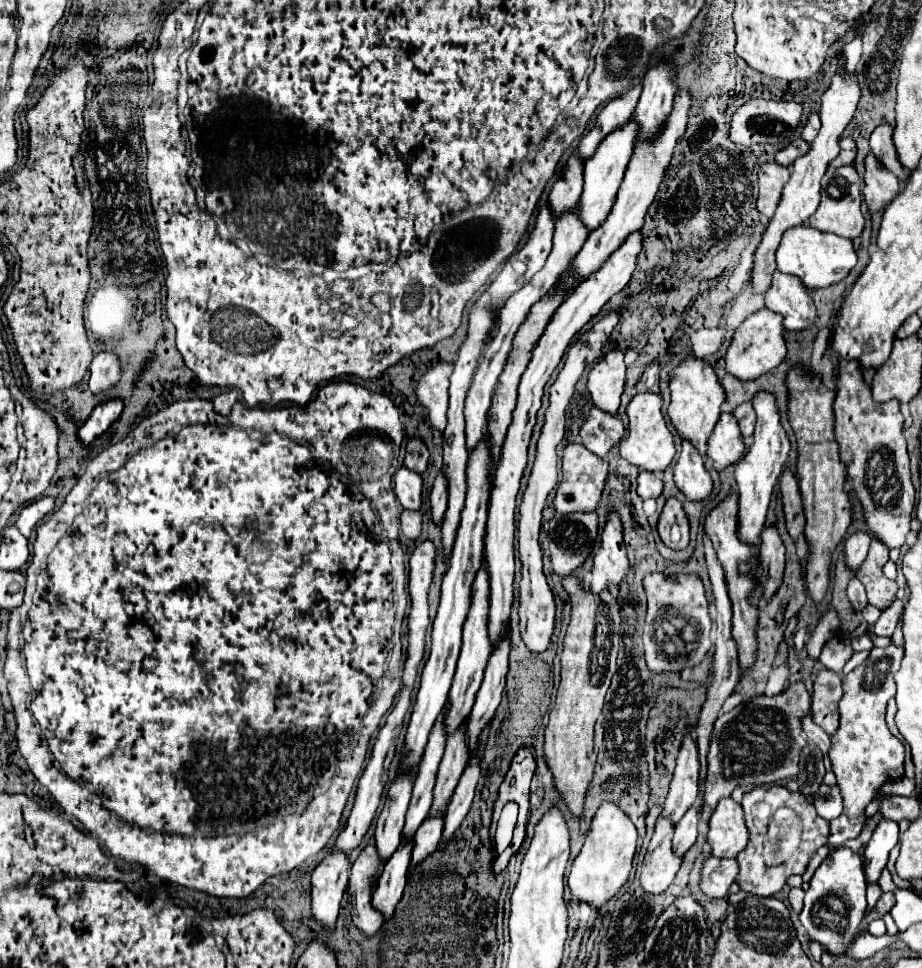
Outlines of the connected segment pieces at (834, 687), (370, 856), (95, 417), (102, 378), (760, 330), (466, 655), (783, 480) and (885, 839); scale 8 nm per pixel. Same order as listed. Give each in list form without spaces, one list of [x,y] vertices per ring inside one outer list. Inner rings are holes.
[[[822,669],[816,675],[812,691],[812,719],[828,735],[838,729],[838,701],[842,699],[842,677],[836,671]]]
[[[370,839],[370,843],[360,851],[358,859],[354,861],[350,869],[350,883],[348,883],[348,901],[350,901],[350,913],[354,925],[364,931],[364,935],[374,935],[382,923],[384,915],[372,905],[372,891],[374,881],[380,869],[384,867],[384,861],[380,861],[380,855],[376,853],[376,843]]]
[[[108,399],[94,407],[94,411],[90,413],[86,421],[96,421],[96,437],[102,435],[120,417],[122,407],[124,407],[122,399]]]
[[[100,351],[94,355],[90,365],[90,389],[102,393],[116,385],[120,379],[120,359],[116,353]]]
[[[760,309],[752,313],[746,321],[740,323],[740,327],[734,333],[734,339],[732,339],[732,361],[734,363],[730,363],[730,347],[728,347],[728,353],[724,357],[726,371],[740,381],[752,381],[768,373],[770,369],[774,369],[776,365],[780,365],[786,357],[786,343],[784,343],[782,333],[784,333],[784,325],[782,325],[780,315],[772,313],[770,309]]]
[[[482,561],[482,569],[480,573],[476,573],[476,581],[472,583],[472,603],[470,603],[468,617],[464,621],[464,643],[458,657],[454,683],[448,693],[448,717],[446,717],[448,733],[456,731],[472,711],[472,701],[476,699],[476,693],[480,689],[480,681],[484,677],[484,667],[490,657],[490,651],[492,649],[488,641],[488,569],[484,569],[484,561]]]
[[[784,469],[780,477],[780,491],[782,491],[782,501],[784,501],[784,517],[786,517],[786,527],[788,533],[798,539],[804,535],[804,513],[802,513],[802,499],[800,499],[800,489],[794,479],[794,475]]]
[[[880,821],[872,833],[872,839],[866,847],[866,881],[876,883],[882,869],[886,867],[890,849],[898,843],[898,823],[896,821]]]

